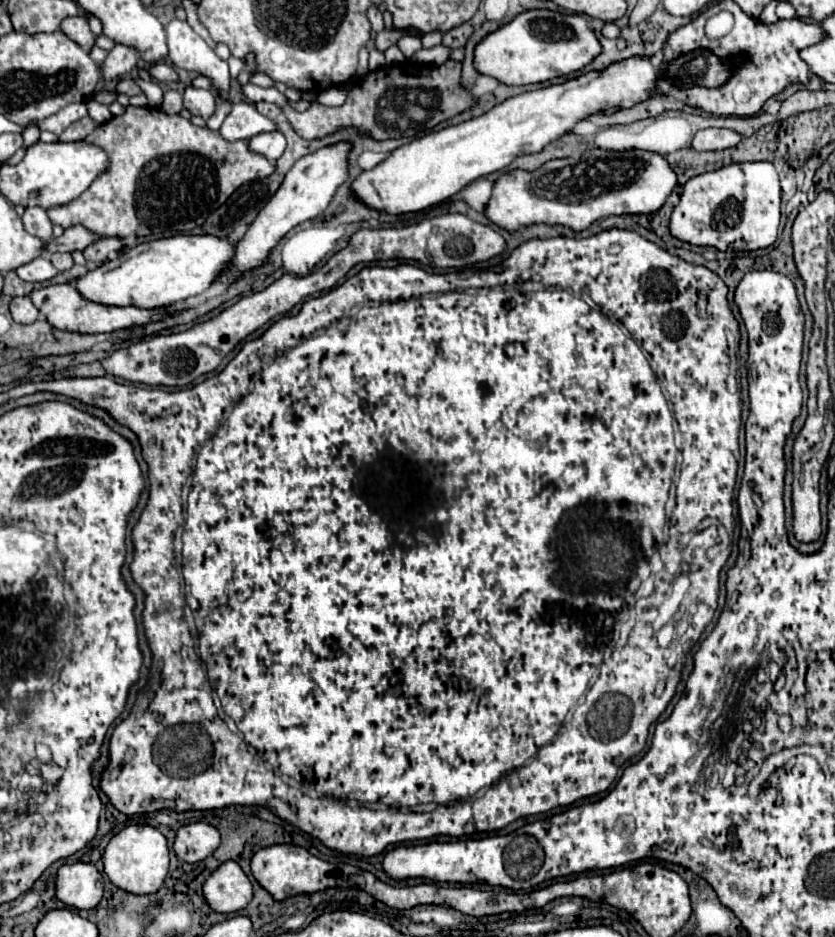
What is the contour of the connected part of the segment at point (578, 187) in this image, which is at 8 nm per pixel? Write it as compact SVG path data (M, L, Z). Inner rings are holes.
M591 148L585 150L581 156L571 156L571 158L561 158L561 160L549 160L541 168L533 172L525 170L513 170L505 172L493 186L493 196L485 208L485 216L497 224L499 228L505 228L509 232L519 230L523 226L531 224L547 224L547 226L567 226L575 232L585 230L591 226L595 220L607 218L607 216L621 216L621 214L653 214L663 208L667 196L673 192L677 186L677 174L667 162L657 152L647 152L647 150L601 150L601 148Z

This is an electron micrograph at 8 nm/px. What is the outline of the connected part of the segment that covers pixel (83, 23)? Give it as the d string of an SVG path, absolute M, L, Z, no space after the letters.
M65 18L60 25L61 32L65 32L73 42L77 42L85 52L91 52L95 46L95 34L89 30L89 24L85 18Z

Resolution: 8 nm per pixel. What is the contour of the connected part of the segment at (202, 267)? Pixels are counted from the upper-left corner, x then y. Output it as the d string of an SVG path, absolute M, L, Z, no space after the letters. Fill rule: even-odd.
M171 236L125 250L117 260L89 270L77 280L77 290L85 300L103 306L169 306L189 296L205 292L217 274L231 262L235 246L227 238L215 236Z

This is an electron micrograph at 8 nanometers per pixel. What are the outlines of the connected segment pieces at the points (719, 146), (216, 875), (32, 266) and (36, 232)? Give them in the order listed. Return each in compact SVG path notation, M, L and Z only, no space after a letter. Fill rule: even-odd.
M705 128L695 134L691 148L699 152L701 150L725 150L725 148L737 146L737 142L741 142L741 134L737 134L735 130Z
M227 860L205 880L203 896L211 910L229 914L243 910L249 904L253 898L253 888L241 866Z
M41 256L25 266L19 266L15 272L25 282L45 282L57 274L57 268L51 264L51 260L47 256Z
M35 206L35 208L25 208L21 220L23 220L23 226L25 226L25 230L27 230L29 234L33 234L33 236L37 236L37 238L41 238L41 240L53 238L53 236L51 236L53 224L49 222L45 210L41 210L41 208L37 208L37 206Z

